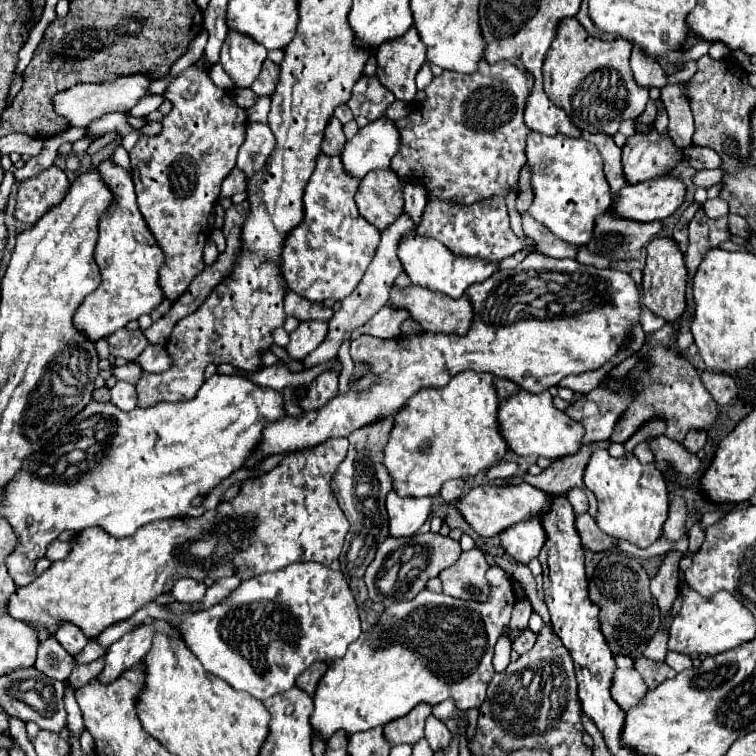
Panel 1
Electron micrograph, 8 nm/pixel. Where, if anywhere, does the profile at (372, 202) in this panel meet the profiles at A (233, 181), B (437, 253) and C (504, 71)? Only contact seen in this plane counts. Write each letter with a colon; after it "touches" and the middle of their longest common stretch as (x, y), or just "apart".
A: apart
B: apart
C: touches (395, 171)

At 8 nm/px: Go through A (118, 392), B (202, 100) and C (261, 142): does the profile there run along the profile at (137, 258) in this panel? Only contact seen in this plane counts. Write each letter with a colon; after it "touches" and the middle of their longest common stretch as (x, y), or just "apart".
A: apart
B: touches (152, 235)
C: apart

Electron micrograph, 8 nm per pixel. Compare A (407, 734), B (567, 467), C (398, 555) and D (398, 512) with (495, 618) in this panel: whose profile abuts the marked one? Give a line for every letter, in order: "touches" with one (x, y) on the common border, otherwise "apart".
A: touches (409, 711)
B: apart
C: touches (407, 599)
D: apart

